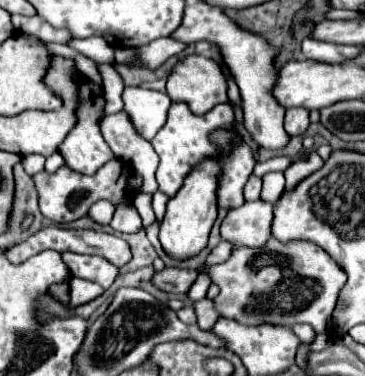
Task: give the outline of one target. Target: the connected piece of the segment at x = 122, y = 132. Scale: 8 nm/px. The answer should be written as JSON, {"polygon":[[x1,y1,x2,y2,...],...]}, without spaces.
{"polygon":[[117,112,111,116,105,116,101,120,101,134,113,154,125,162,131,162,133,170,141,174,143,184,141,192,155,194,157,182,155,182,155,170,159,164,159,158,151,146,151,142,139,138,135,128,131,126,131,120,127,114]]}

